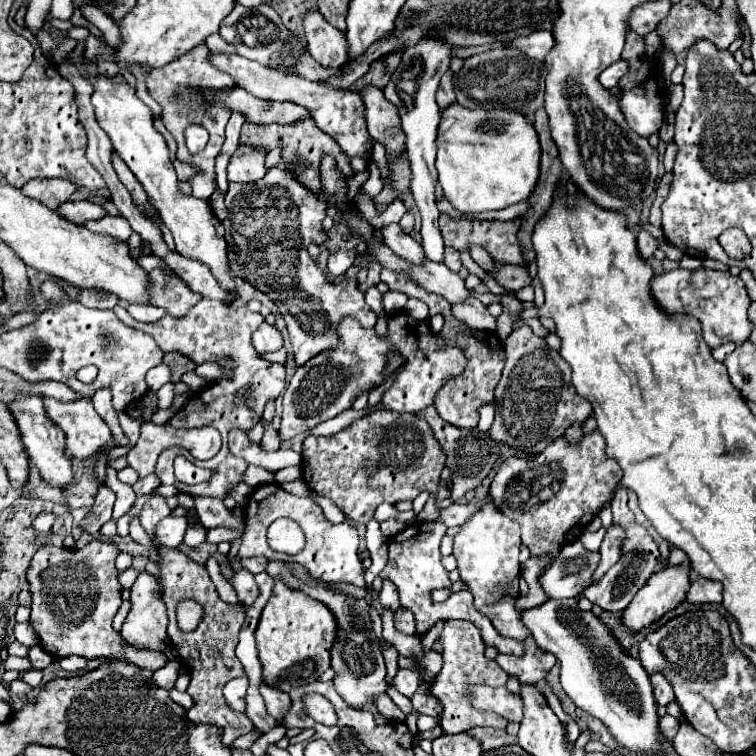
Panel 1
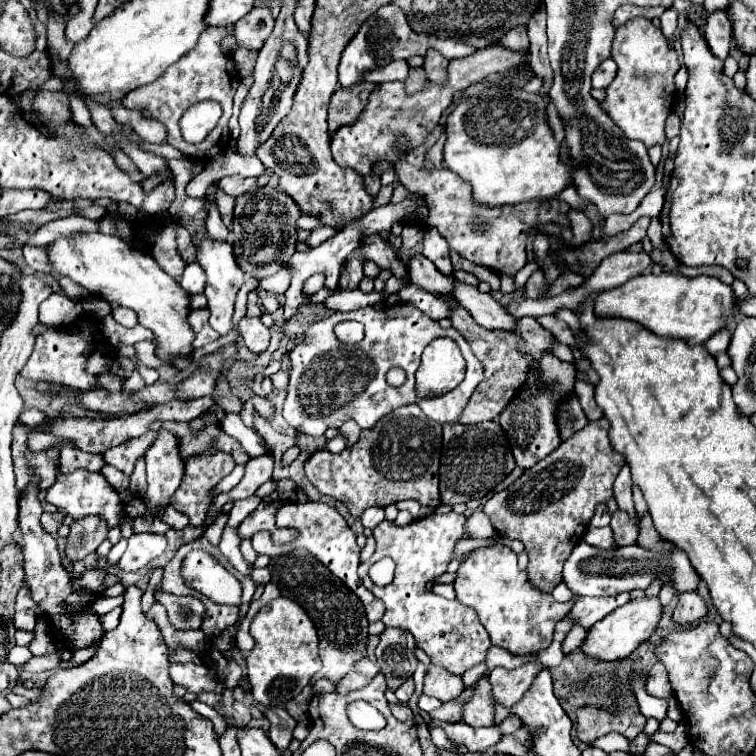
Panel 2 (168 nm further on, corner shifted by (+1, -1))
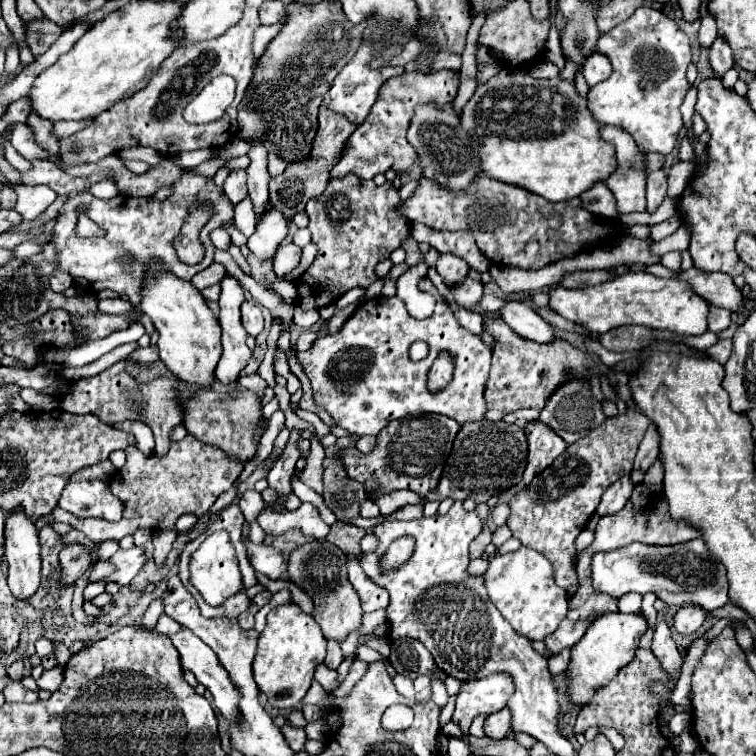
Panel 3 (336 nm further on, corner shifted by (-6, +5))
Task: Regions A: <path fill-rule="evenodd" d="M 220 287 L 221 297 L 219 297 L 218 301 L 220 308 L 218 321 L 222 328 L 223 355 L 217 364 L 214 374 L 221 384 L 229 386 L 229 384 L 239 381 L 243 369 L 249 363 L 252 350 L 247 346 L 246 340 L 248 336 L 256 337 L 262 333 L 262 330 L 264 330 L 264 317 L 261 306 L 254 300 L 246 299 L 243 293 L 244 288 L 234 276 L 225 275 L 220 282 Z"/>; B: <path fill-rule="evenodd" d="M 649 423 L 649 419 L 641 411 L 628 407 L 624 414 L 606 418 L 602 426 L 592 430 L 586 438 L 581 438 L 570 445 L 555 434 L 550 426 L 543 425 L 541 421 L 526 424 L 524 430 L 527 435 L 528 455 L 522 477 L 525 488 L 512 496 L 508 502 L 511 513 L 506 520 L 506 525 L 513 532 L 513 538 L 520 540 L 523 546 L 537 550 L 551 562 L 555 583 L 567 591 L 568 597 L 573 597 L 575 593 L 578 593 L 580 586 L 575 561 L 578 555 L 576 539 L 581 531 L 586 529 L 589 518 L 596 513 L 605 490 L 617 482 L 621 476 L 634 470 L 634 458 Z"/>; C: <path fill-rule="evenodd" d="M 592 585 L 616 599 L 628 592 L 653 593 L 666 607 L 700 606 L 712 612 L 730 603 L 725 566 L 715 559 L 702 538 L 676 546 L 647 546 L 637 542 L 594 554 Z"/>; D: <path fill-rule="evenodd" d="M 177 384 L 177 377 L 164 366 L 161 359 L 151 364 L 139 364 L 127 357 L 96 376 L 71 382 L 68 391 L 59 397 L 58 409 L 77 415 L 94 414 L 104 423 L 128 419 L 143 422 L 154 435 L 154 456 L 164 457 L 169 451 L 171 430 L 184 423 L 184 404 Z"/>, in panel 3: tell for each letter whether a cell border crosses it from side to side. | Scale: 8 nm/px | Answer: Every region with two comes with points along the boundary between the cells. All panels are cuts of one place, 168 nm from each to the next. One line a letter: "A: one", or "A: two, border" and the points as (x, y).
A: two, border (246, 299), (239, 308), (242, 326), (248, 335)
B: two, border (567, 444), (564, 450), (525, 487)
C: one
D: one

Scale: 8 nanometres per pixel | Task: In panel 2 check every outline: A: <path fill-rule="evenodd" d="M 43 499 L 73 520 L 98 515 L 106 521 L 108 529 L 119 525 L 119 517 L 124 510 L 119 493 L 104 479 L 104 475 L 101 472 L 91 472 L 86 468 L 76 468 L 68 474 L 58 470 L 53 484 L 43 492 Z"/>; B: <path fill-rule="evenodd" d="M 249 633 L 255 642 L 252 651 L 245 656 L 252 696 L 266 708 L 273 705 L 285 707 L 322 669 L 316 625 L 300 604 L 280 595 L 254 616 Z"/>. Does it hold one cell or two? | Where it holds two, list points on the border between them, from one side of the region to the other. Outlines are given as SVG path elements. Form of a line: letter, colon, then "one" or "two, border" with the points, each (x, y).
A: one
B: one

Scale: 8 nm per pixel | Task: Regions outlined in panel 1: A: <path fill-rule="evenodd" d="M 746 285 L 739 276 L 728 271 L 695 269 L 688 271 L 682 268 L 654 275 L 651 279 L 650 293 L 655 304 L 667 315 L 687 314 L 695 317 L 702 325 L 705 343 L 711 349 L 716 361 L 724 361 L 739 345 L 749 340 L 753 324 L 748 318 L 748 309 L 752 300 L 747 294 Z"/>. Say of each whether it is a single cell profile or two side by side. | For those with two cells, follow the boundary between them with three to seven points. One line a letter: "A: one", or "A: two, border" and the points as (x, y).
A: two, border (737, 345), (732, 341), (725, 341), (711, 349)

